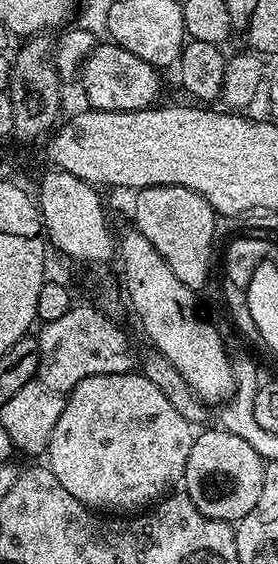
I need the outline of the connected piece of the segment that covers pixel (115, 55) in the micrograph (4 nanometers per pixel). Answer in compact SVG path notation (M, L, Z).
M112 41L94 46L79 68L85 99L95 111L144 111L158 102L162 72Z

